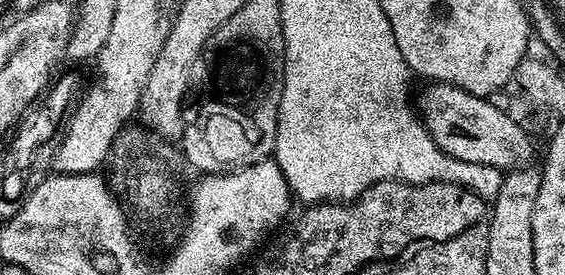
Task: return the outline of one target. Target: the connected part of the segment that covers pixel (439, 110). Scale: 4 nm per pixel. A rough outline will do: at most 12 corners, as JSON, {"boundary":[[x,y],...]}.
{"boundary":[[445,82],[415,106],[447,156],[508,172],[528,132],[493,100]]}

